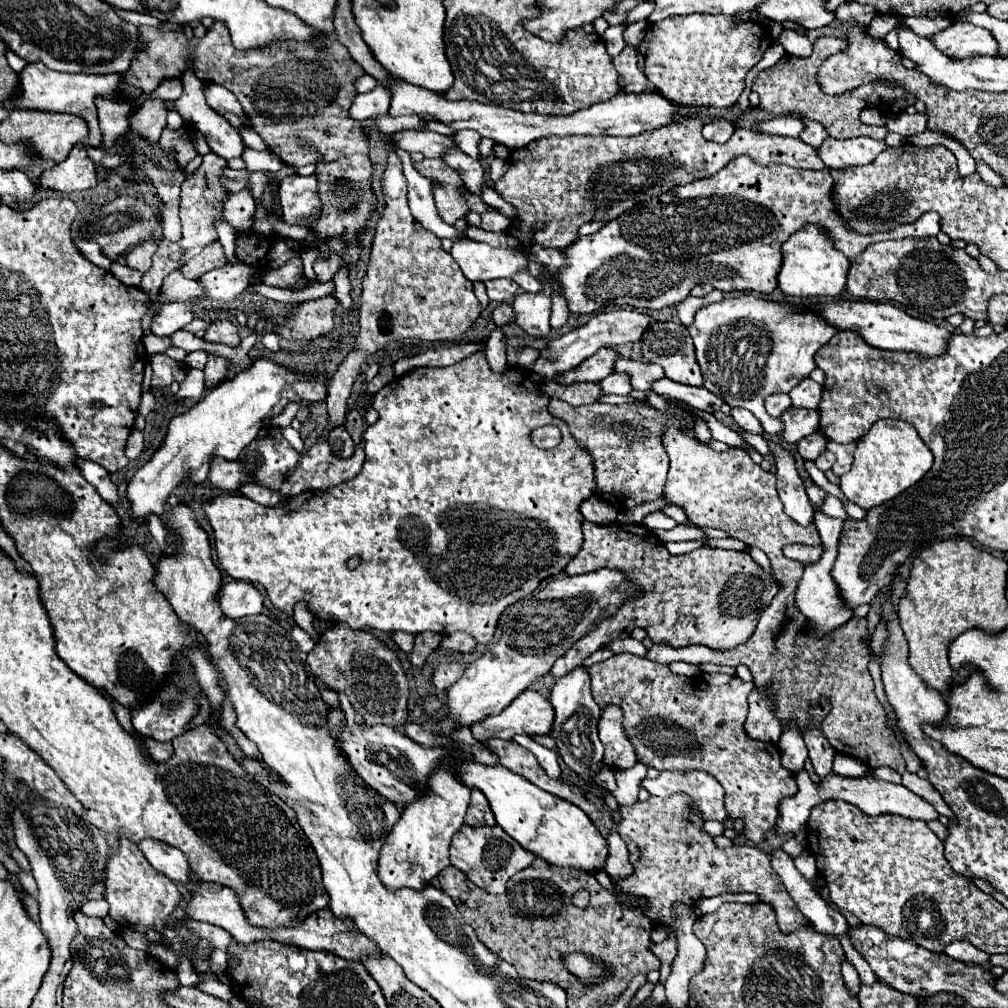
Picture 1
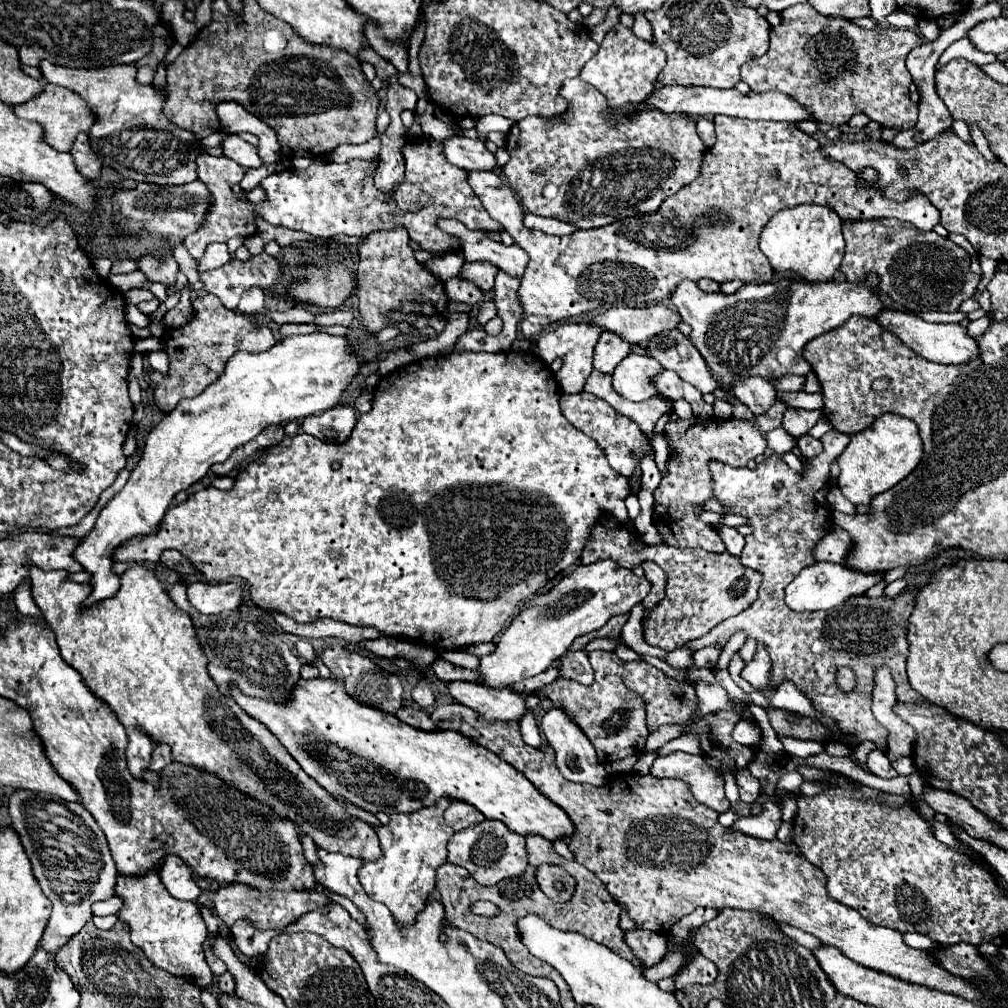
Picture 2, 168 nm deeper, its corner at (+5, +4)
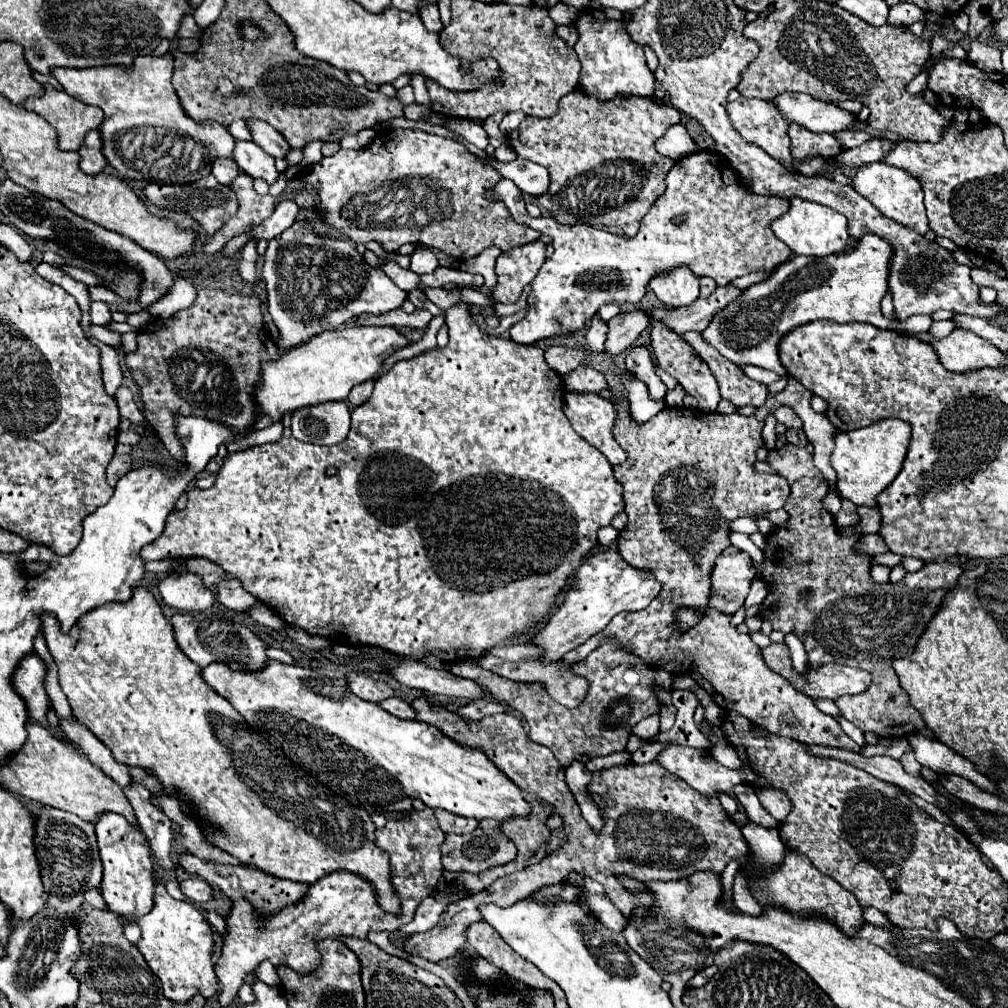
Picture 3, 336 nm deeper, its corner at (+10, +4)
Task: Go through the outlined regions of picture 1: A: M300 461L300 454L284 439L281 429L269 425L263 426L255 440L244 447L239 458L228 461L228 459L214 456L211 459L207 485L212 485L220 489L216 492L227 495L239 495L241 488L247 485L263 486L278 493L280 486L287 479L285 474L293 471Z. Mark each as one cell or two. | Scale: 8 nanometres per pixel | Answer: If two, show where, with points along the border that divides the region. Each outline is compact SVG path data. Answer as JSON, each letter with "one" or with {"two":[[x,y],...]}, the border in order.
{"A":"one"}

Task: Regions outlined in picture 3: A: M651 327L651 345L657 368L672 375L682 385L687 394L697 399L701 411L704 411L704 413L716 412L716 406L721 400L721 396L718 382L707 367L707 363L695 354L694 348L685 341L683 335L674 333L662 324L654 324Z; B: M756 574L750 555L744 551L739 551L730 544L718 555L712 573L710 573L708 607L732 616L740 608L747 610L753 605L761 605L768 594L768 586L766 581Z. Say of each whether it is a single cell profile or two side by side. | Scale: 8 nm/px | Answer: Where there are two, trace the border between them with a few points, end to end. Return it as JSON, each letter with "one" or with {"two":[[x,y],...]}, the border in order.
{"A":"one","B":{"two":[[757,575],[751,581],[749,591],[741,605],[743,607]]}}

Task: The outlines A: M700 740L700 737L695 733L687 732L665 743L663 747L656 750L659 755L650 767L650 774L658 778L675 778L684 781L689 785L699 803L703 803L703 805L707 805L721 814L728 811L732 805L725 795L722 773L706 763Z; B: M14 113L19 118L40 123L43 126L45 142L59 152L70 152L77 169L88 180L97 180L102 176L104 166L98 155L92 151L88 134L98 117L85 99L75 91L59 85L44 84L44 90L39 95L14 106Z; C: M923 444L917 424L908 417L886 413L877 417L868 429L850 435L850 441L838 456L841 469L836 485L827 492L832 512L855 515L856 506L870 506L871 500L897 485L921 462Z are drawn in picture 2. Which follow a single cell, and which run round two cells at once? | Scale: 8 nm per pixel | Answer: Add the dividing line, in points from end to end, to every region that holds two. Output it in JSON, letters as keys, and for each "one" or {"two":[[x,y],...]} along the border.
{"A":{"two":[[658,756],[678,749],[702,756]]},"B":{"two":[[87,132],[81,131],[76,136],[70,151]]},"C":{"two":[[836,485],[840,492],[855,506]]}}

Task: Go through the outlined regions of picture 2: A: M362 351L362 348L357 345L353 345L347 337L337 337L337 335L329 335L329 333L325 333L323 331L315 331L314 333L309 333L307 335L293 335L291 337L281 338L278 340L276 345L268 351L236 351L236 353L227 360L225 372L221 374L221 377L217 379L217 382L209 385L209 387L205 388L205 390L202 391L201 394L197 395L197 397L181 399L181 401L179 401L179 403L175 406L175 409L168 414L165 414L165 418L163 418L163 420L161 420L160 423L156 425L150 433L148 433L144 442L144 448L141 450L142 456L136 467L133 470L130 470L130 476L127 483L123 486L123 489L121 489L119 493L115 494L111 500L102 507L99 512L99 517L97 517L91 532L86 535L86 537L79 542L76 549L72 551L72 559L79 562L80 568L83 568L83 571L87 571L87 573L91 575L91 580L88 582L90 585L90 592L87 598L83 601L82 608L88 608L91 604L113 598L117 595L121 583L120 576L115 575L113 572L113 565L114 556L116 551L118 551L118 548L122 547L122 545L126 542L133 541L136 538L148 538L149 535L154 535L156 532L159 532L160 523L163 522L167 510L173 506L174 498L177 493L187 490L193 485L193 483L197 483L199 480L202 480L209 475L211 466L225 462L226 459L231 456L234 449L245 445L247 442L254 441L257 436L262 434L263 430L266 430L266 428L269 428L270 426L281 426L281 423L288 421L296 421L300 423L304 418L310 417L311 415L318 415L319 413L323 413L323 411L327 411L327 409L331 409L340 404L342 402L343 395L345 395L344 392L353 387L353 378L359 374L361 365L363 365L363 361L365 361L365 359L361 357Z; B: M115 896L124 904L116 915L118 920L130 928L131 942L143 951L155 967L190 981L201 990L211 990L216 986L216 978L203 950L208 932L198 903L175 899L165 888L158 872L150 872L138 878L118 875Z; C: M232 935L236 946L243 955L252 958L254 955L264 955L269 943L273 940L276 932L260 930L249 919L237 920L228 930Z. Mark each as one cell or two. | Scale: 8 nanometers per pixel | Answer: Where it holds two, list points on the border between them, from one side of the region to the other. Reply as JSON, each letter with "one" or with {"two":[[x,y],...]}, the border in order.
{"A":"one","B":"one","C":"one"}

